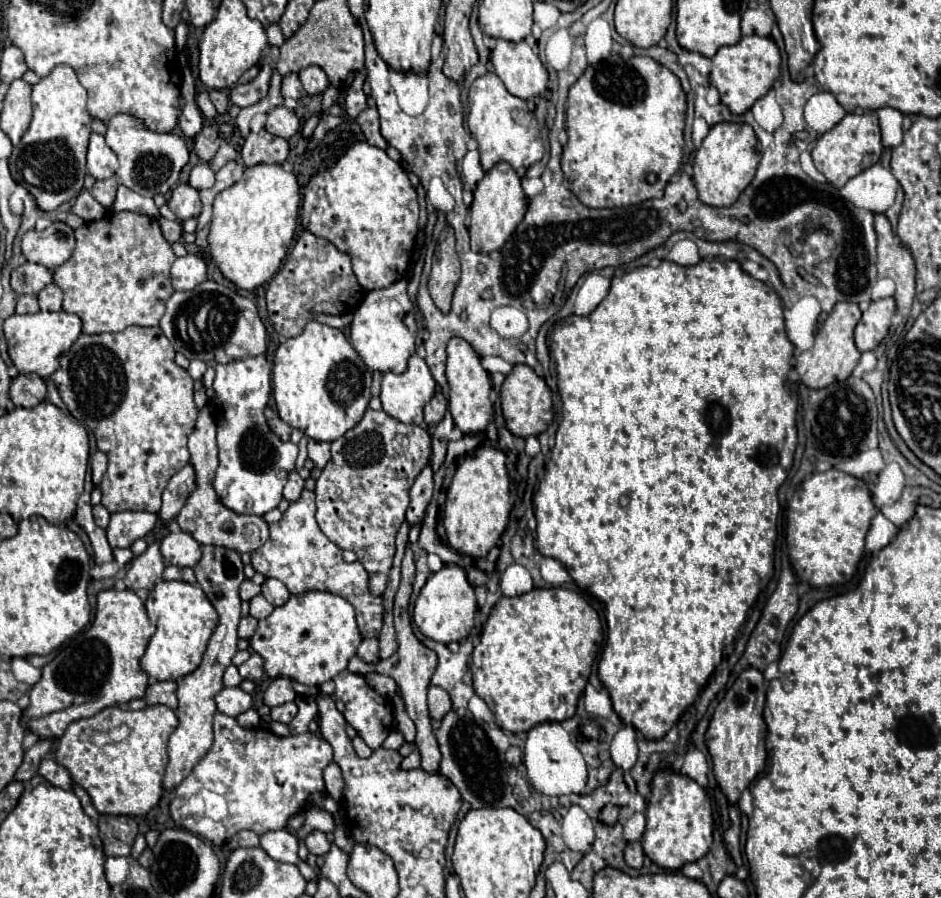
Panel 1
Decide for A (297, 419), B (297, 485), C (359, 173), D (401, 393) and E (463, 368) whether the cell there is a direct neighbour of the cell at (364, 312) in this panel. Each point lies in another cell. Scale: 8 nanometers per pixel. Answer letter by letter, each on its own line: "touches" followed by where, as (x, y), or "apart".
A: touches (358, 353)
B: apart
C: touches (384, 287)
D: touches (405, 368)
E: apart

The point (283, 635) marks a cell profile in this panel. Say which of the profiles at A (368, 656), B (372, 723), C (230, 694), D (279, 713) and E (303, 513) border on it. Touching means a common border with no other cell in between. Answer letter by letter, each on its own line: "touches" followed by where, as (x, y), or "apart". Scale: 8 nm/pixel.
A: touches (357, 646)
B: touches (339, 672)
C: apart
D: apart
E: touches (343, 599)

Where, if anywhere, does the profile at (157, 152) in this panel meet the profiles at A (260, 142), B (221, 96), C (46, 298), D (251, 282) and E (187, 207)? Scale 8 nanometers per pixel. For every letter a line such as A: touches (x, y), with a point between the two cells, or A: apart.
A: apart
B: apart
C: apart
D: apart
E: touches (173, 188)

